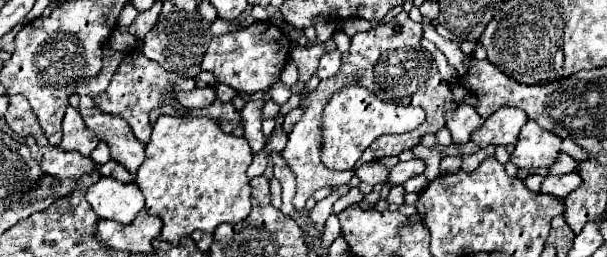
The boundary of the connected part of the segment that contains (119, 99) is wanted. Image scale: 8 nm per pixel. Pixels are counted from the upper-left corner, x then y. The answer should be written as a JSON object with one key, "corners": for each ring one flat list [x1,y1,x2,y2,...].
{"corners":[[129,51,127,57,119,63,119,67,117,67,117,71,115,71,109,87,105,89,105,93,101,93,101,95,97,95,93,99,95,99,95,105,101,111,123,115,123,119,127,119,129,127,133,129,135,137,141,143,147,143,149,141,149,135,151,135,149,111,155,109,155,107,161,107,163,103,165,105,173,105,179,111,183,111,183,107,179,107,177,103,173,103,171,95,175,91,191,91,191,89,195,89,195,81,193,79,187,79,183,75,165,71,157,61,149,61,149,59,145,59,145,55,135,53,135,51]]}

